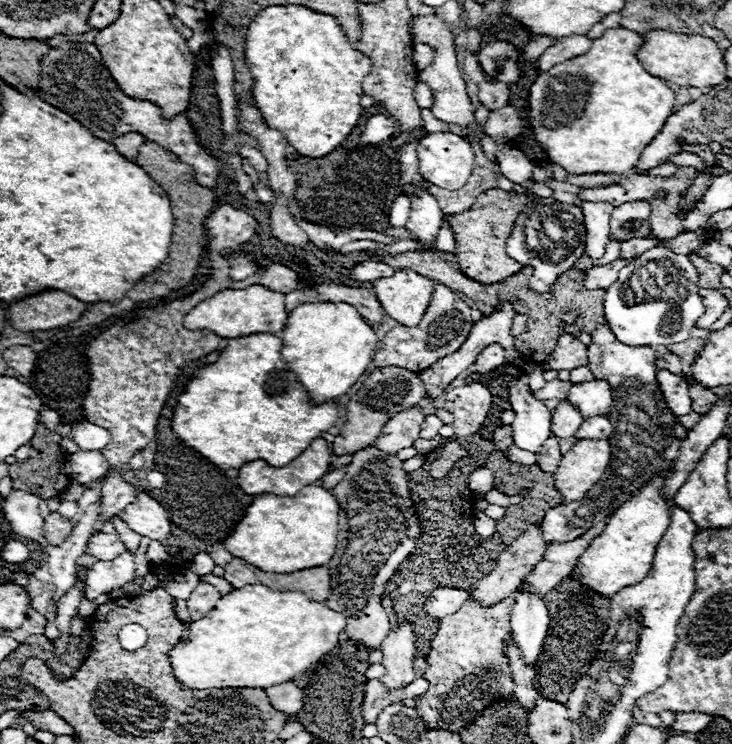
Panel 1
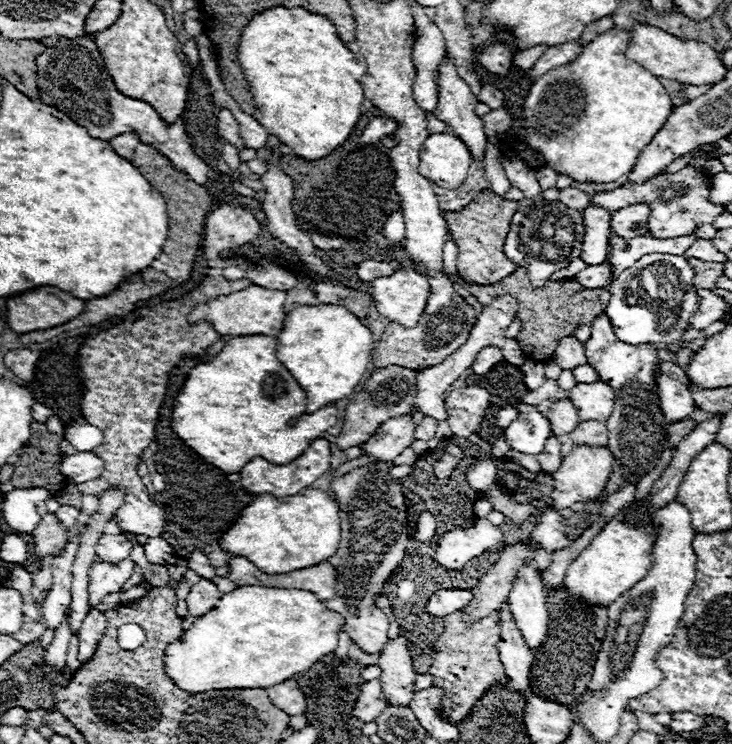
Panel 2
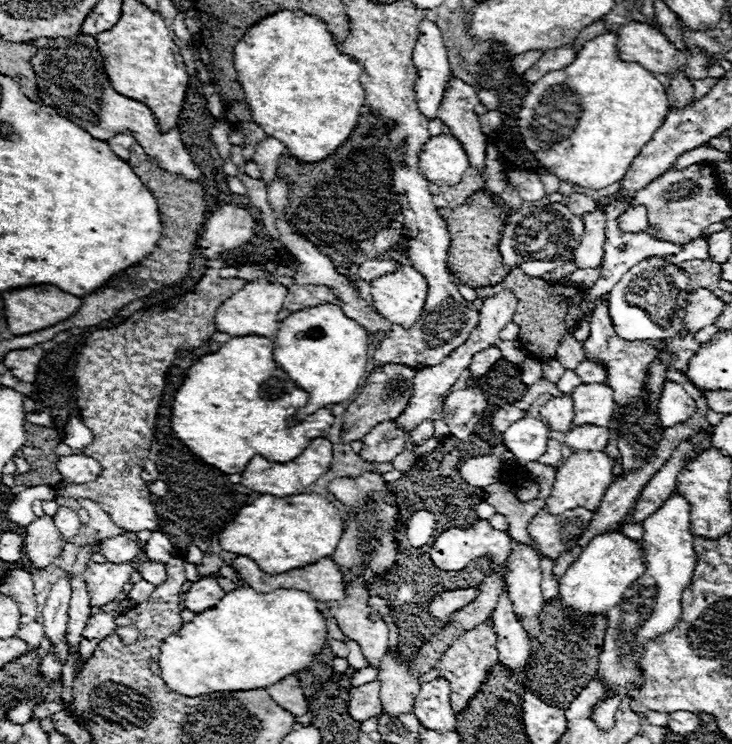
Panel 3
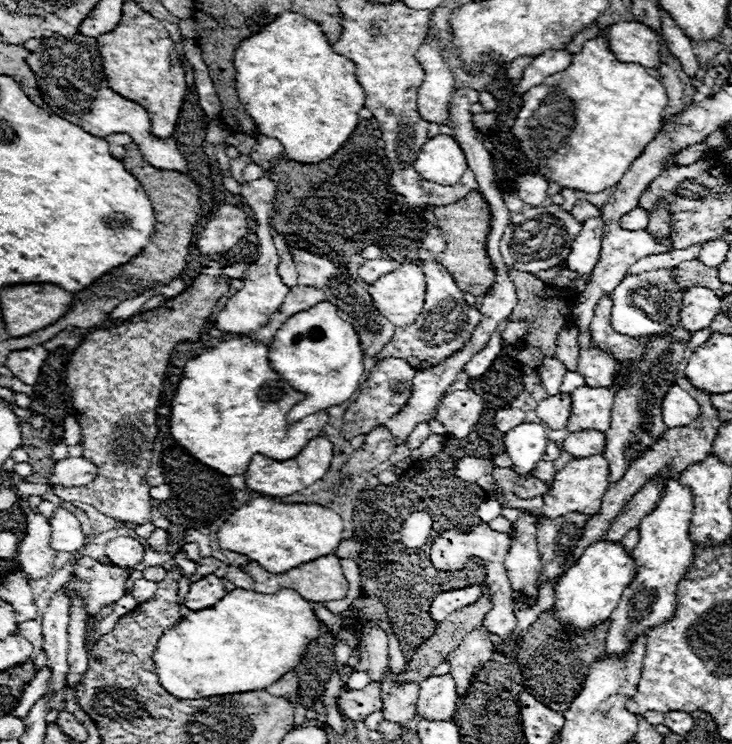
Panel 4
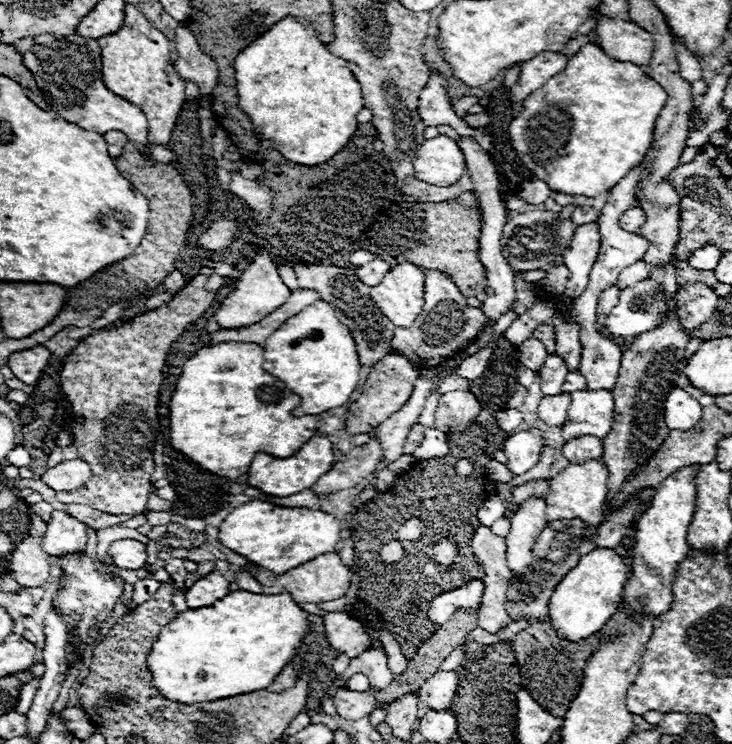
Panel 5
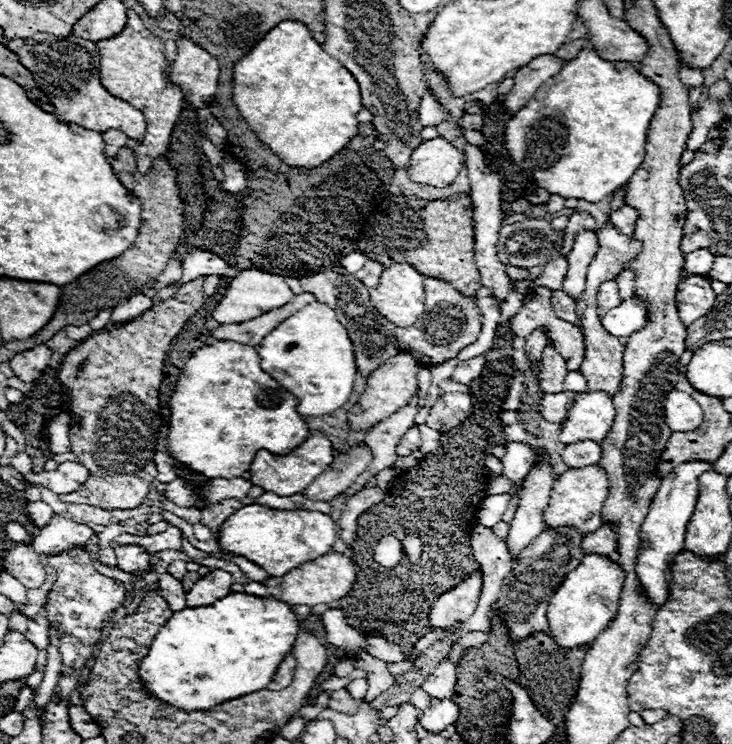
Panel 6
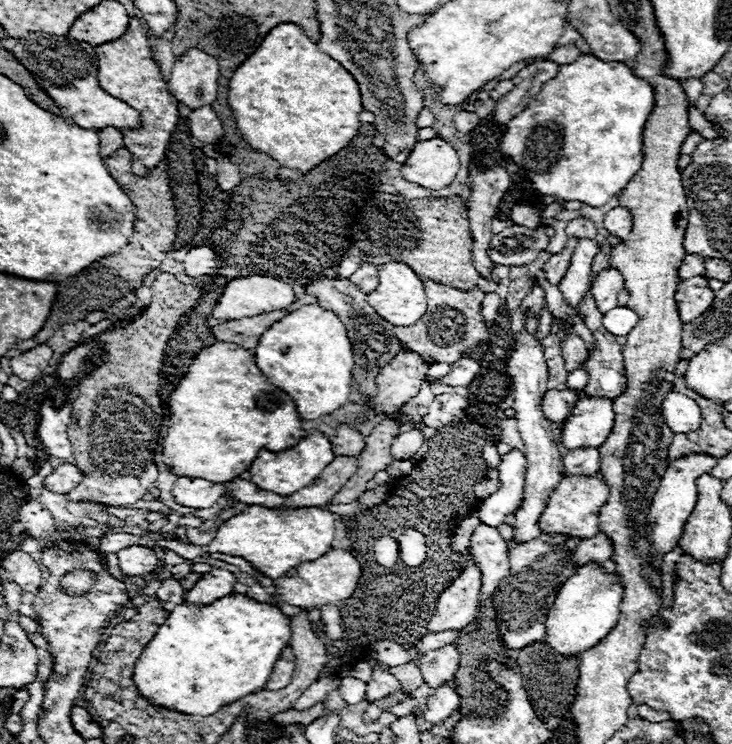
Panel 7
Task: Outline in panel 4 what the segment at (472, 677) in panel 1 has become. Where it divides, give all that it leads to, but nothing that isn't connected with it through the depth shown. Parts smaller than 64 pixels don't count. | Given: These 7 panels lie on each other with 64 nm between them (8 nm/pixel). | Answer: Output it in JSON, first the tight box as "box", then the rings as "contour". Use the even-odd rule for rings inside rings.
{"box":[448,628,494,696],"contour":[[[478,628],[474,632],[470,632],[470,636],[466,636],[460,646],[456,650],[452,650],[448,654],[448,662],[452,664],[452,670],[450,674],[454,676],[454,682],[456,682],[456,690],[458,694],[462,696],[466,692],[466,688],[470,686],[470,680],[474,676],[474,670],[488,662],[494,654],[494,644],[490,640],[484,638],[488,630],[486,628]]]}

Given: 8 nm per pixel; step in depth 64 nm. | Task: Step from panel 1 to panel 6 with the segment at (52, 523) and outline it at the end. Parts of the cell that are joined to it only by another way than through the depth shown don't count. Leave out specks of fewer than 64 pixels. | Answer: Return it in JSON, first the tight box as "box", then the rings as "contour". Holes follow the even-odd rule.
{"box":[4,544,46,588],"contour":[[[20,544],[12,548],[6,558],[4,558],[4,570],[16,578],[24,588],[40,588],[46,580],[46,570],[44,570],[44,560],[40,554],[36,554],[30,546]]]}

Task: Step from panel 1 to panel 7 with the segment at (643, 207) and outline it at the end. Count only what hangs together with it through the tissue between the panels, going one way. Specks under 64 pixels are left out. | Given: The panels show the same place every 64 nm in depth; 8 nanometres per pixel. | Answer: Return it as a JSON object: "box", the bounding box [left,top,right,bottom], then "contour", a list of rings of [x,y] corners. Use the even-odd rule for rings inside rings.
{"box":[604,208,632,238],"contour":[[[614,208],[604,216],[604,228],[618,238],[624,238],[632,230],[632,214],[626,208]]]}

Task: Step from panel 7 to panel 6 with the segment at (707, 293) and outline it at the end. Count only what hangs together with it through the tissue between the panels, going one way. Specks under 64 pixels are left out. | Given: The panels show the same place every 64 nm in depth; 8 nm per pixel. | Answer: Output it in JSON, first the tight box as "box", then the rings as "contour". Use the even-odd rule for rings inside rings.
{"box":[676,276,716,326],"contour":[[[690,276],[678,284],[676,304],[680,320],[690,326],[694,320],[702,318],[716,302],[716,294],[710,288],[710,280],[704,276]]]}

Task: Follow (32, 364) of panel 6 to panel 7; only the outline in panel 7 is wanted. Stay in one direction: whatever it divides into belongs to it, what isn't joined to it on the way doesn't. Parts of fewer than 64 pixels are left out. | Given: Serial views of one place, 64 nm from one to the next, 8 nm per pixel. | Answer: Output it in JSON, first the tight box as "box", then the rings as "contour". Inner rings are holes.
{"box":[10,344,52,380],"contour":[[[40,344],[36,348],[12,358],[10,368],[12,368],[12,374],[16,374],[20,380],[32,380],[42,374],[42,370],[48,366],[50,358],[52,358],[52,348],[46,344]]]}

